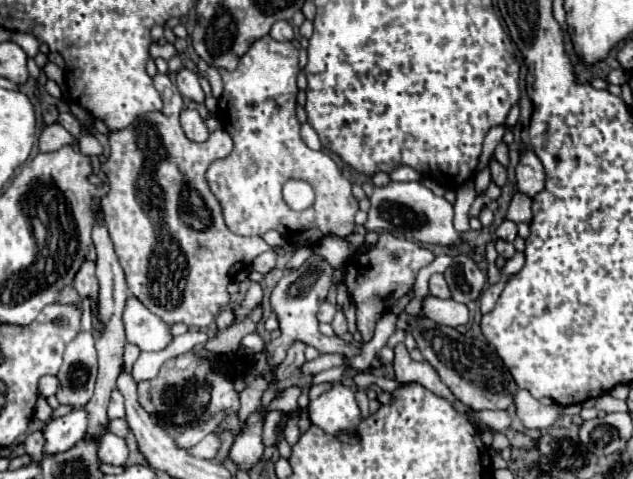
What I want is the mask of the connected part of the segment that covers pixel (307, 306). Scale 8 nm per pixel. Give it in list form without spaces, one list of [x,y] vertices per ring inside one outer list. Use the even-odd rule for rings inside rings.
[[[313,253],[299,269],[289,271],[273,289],[271,293],[271,307],[273,311],[279,315],[279,323],[281,323],[281,337],[271,339],[265,347],[265,355],[267,361],[271,365],[271,369],[277,369],[285,355],[287,349],[291,347],[293,341],[303,341],[307,345],[313,345],[315,349],[319,349],[319,353],[343,353],[345,357],[355,357],[361,353],[361,345],[355,343],[347,343],[341,337],[333,335],[333,337],[325,337],[319,331],[319,323],[317,323],[317,309],[319,305],[325,301],[329,287],[335,283],[343,281],[343,269],[335,269],[331,267],[323,257],[319,257],[317,253]]]

